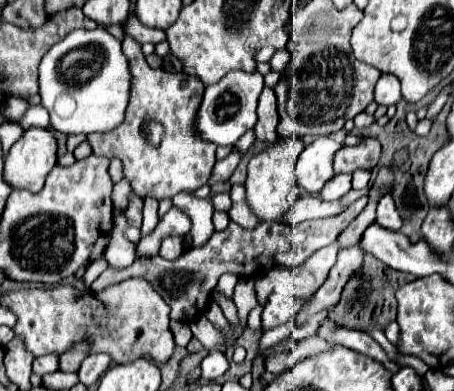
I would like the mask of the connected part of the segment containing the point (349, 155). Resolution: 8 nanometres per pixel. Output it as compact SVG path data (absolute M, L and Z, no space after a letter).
M361 136L361 142L357 146L341 146L341 150L333 158L335 172L347 172L351 174L355 168L367 168L371 170L379 162L381 144L379 140L371 136Z

